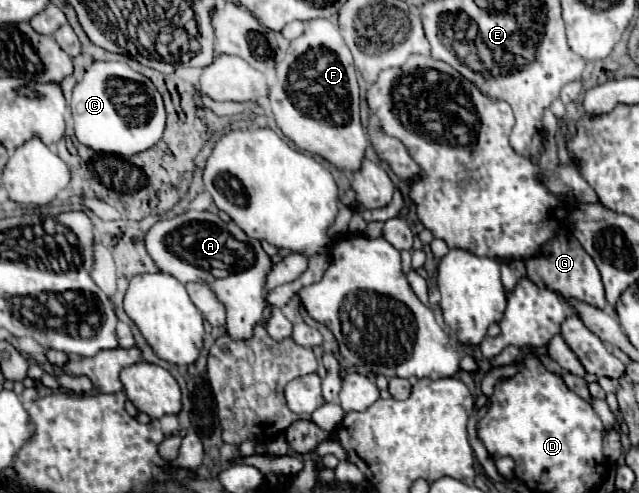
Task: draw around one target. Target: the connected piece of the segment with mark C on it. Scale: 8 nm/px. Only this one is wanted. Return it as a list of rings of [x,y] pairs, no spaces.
[[[94,62],[72,90],[76,138],[96,152],[132,156],[152,148],[164,132],[166,110],[154,84],[124,62]]]

